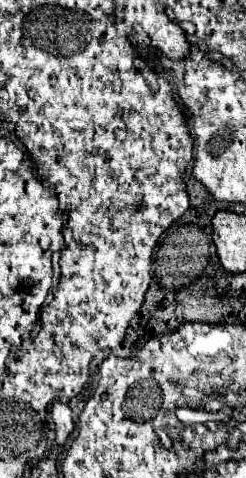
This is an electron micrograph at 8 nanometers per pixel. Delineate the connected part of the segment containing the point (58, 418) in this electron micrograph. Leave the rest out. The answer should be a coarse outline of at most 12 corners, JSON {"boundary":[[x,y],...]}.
{"boundary":[[54,402],[51,418],[57,432],[57,445],[64,445],[73,430],[71,408]]}

